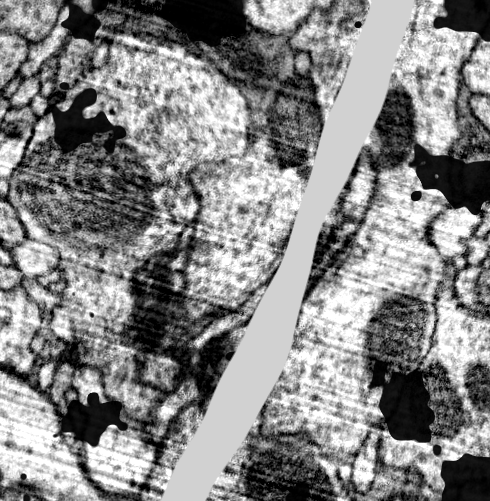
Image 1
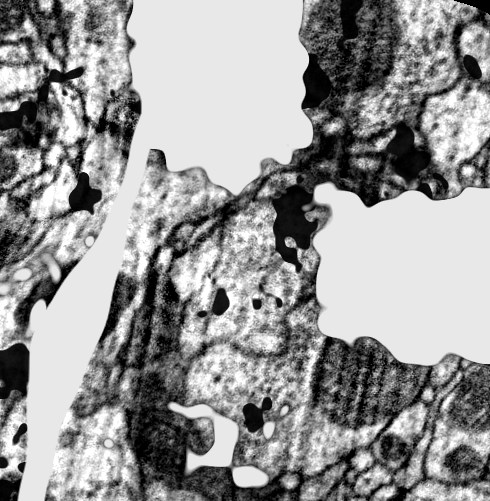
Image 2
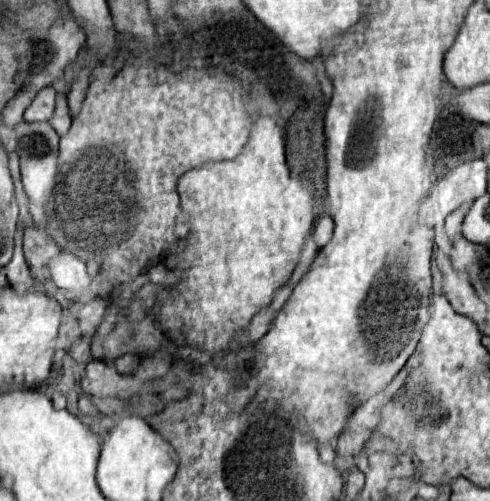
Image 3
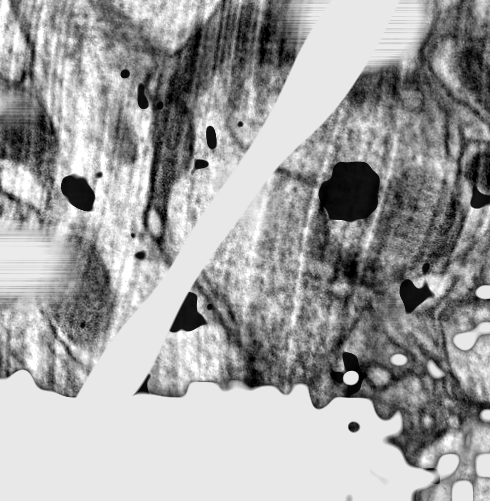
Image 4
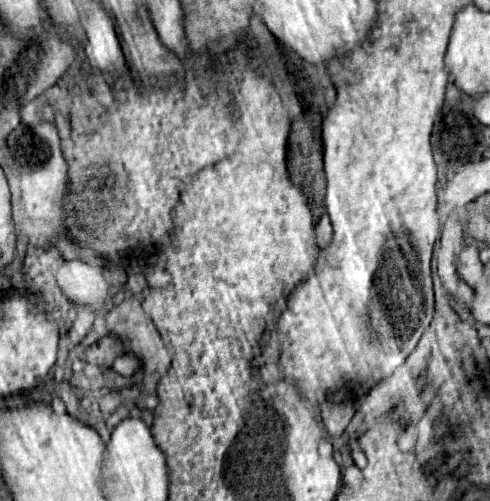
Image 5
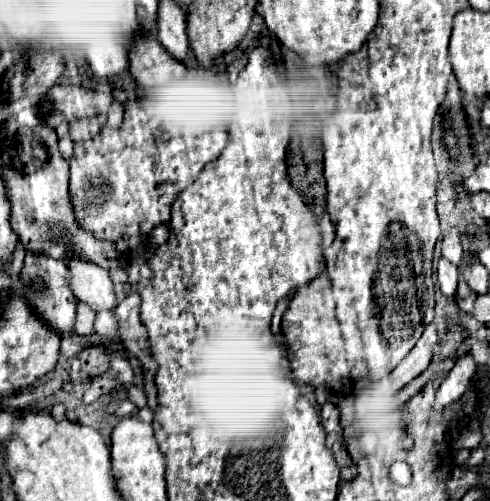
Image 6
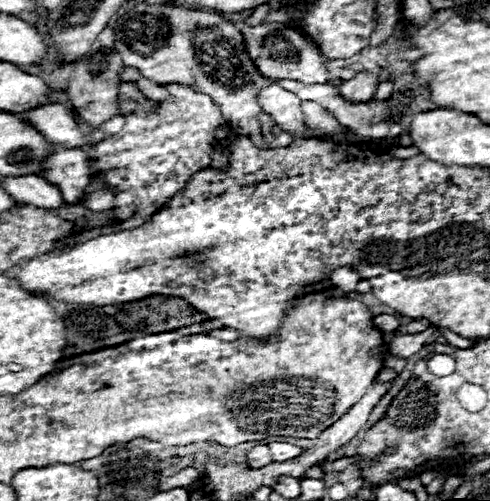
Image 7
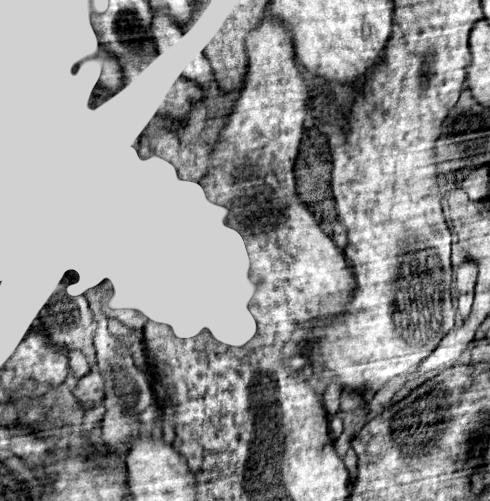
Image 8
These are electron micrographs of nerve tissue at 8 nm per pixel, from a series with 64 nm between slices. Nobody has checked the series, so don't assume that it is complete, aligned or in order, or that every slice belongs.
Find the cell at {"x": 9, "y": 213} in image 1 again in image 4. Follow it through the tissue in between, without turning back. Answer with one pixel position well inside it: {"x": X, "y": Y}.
{"x": 466, "y": 270}

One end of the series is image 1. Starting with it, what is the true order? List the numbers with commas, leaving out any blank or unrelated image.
1, 2, 3, 4, 5, 6, 7, 8

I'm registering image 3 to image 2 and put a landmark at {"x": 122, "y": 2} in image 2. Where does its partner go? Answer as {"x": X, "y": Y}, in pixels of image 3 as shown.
{"x": 459, "y": 413}

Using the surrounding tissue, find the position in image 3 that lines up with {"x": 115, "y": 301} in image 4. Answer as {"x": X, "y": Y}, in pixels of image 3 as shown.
{"x": 359, "y": 312}

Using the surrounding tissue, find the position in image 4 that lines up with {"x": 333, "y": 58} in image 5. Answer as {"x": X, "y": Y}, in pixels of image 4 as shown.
{"x": 148, "y": 52}

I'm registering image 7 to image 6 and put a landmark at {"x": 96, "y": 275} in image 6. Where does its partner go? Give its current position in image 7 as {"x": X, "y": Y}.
{"x": 263, "y": 101}

